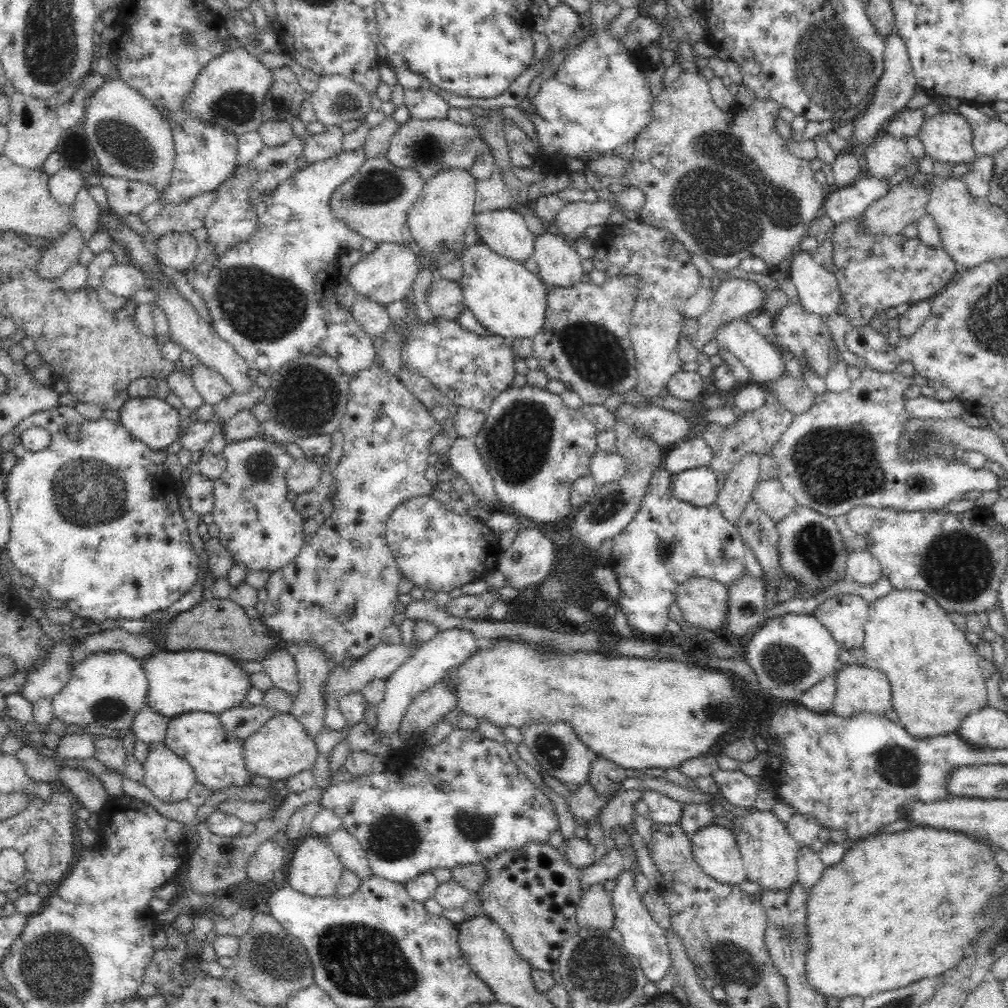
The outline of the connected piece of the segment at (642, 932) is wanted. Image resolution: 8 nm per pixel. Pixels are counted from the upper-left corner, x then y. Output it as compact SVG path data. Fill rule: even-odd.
M628 869L622 871L617 877L616 887L613 889L613 908L615 915L616 927L623 936L623 948L626 952L633 954L640 961L644 974L648 980L658 982L664 974L668 973L670 965L670 953L666 944L664 931L653 920L653 917L648 913L648 910L643 906L641 894L636 890L632 874L640 870Z

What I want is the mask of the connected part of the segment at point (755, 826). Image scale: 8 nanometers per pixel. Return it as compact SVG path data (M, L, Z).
M752 810L746 816L734 816L734 834L741 858L747 870L747 880L759 884L763 890L790 888L798 881L797 860L800 857L798 842L788 833L785 822L780 821L772 811Z

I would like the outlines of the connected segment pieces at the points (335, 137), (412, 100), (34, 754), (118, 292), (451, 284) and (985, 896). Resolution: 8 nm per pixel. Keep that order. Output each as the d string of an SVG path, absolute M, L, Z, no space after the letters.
M338 124L326 126L326 130L324 132L320 132L320 134L309 135L305 140L304 148L303 148L303 156L310 161L318 161L318 160L326 160L326 158L330 158L330 156L334 156L334 154L338 154L343 150L343 140L342 137L345 135L340 129Z
M404 89L404 105L412 117L420 119L443 119L449 104L428 89Z
M22 746L16 751L15 757L22 763L32 781L46 784L57 776L60 761L50 759L30 746Z
M116 263L103 274L104 288L119 298L132 297L136 292L148 289L142 271L134 265Z
M436 276L425 295L426 304L435 317L455 321L466 308L458 280Z
M914 827L906 832L878 833L876 836L858 840L850 848L840 862L822 870L822 876L818 882L808 889L807 896L807 920L806 931L808 931L808 952L805 956L806 980L810 985L829 998L846 998L849 996L860 996L865 999L874 993L886 992L908 986L920 978L934 978L946 970L955 967L968 951L970 944L976 944L978 938L978 926L983 911L987 908L988 900L1004 890L1002 881L1002 870L994 861L994 852L985 844L979 844L964 833L956 833L948 829L937 829L932 827Z

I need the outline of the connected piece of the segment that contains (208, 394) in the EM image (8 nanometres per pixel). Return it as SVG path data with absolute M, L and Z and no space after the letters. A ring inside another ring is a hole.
M201 363L192 369L190 376L196 391L202 397L202 402L206 404L214 406L232 393L228 382L216 370L203 366Z

